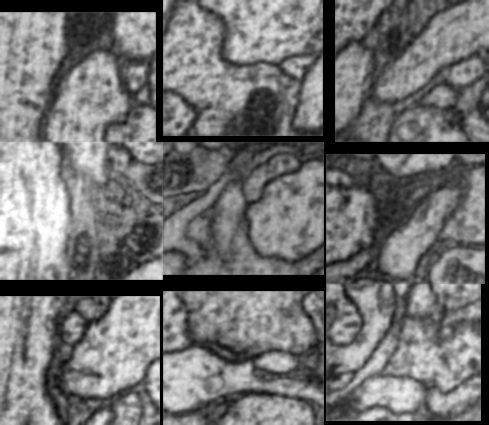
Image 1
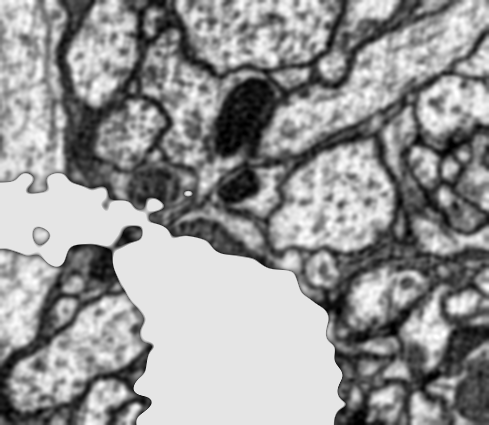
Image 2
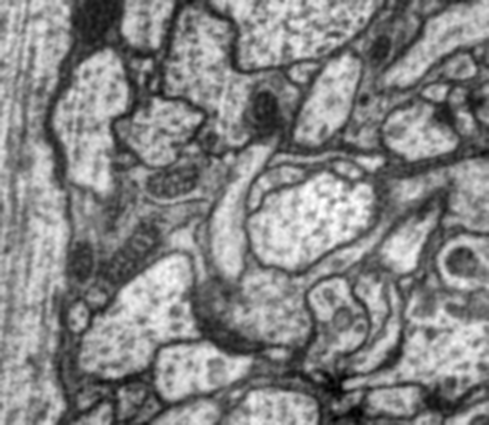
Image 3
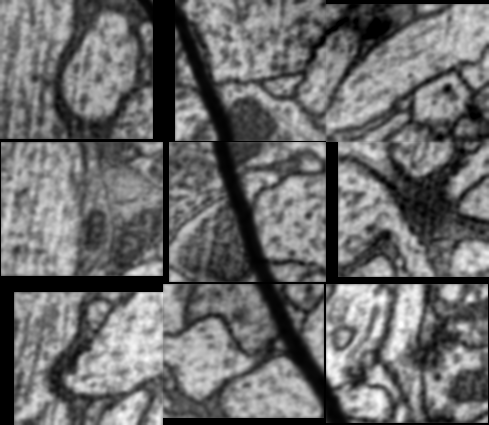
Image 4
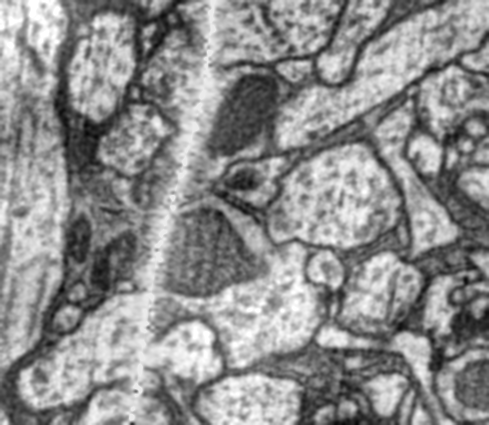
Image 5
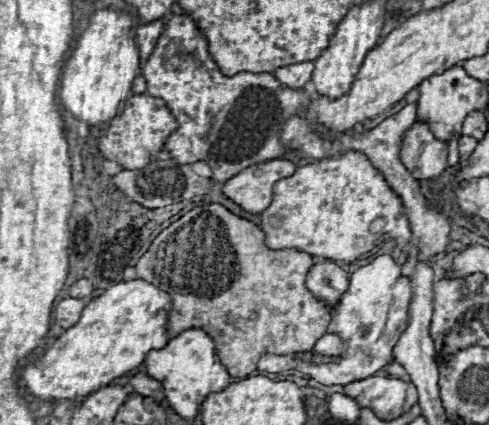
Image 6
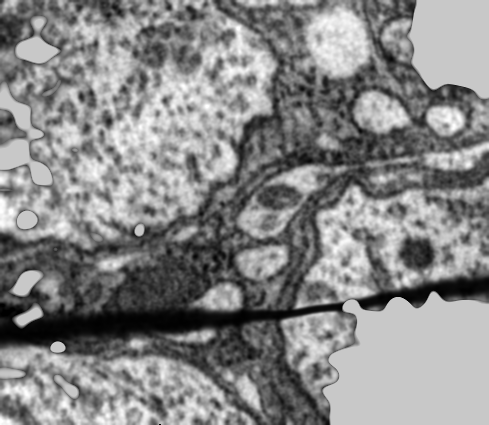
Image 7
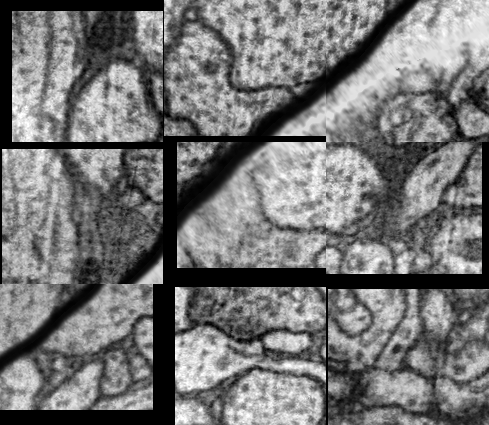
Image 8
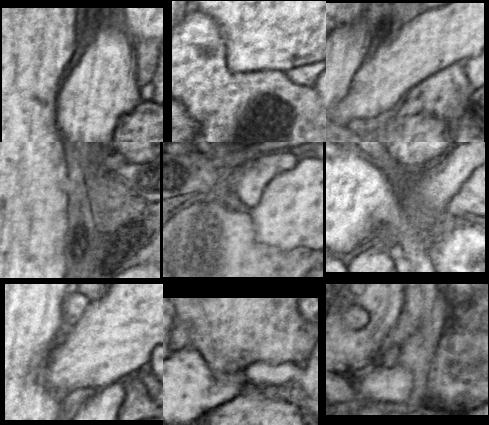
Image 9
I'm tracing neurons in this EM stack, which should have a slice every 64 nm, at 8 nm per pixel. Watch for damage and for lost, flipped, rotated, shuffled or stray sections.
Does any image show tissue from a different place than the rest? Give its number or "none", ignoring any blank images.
7

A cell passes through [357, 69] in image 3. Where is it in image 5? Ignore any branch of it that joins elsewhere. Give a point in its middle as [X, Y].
[368, 9]

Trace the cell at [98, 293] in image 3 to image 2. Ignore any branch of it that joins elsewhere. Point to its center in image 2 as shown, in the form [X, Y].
[76, 284]

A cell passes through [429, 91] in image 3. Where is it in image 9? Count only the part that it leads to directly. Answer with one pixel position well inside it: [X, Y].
[415, 106]

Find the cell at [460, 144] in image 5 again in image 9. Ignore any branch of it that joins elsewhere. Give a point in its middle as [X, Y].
[470, 140]

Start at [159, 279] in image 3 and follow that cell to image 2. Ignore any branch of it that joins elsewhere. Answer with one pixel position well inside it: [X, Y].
[111, 333]

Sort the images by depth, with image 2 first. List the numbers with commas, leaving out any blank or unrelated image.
2, 5, 6, 4, 9, 8, 1, 3

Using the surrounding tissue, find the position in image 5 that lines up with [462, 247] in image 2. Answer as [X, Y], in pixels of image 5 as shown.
[463, 241]

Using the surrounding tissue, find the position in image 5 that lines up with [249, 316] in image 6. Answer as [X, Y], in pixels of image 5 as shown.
[250, 310]

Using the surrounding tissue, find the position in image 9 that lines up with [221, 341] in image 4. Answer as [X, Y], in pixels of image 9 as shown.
[197, 371]

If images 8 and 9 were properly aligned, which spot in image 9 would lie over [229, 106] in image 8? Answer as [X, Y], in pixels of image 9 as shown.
[225, 85]

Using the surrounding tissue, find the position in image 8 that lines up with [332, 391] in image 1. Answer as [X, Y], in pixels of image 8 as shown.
[342, 386]

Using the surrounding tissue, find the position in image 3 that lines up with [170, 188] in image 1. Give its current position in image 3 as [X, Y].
[172, 197]

